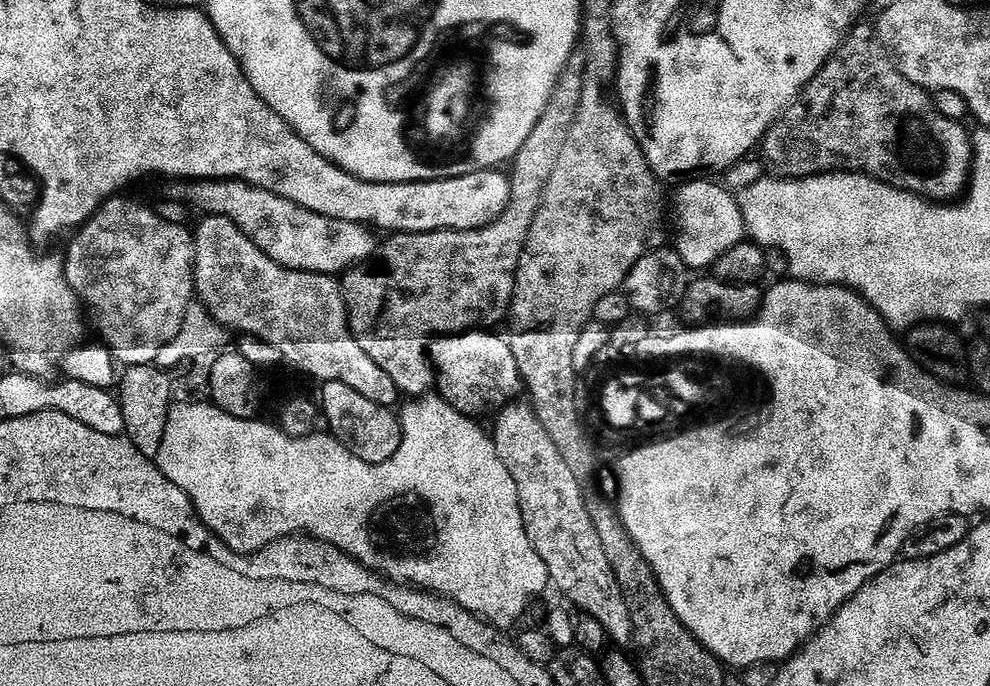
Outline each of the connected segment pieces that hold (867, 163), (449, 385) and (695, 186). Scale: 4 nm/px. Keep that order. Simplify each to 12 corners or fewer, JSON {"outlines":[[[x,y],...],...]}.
{"outlines":[[[857,23],[764,135],[777,177],[967,189],[970,132]],[[488,330],[430,344],[436,388],[464,416],[522,392],[511,343]],[[711,179],[676,196],[685,264],[715,265],[741,243],[737,197]]]}

